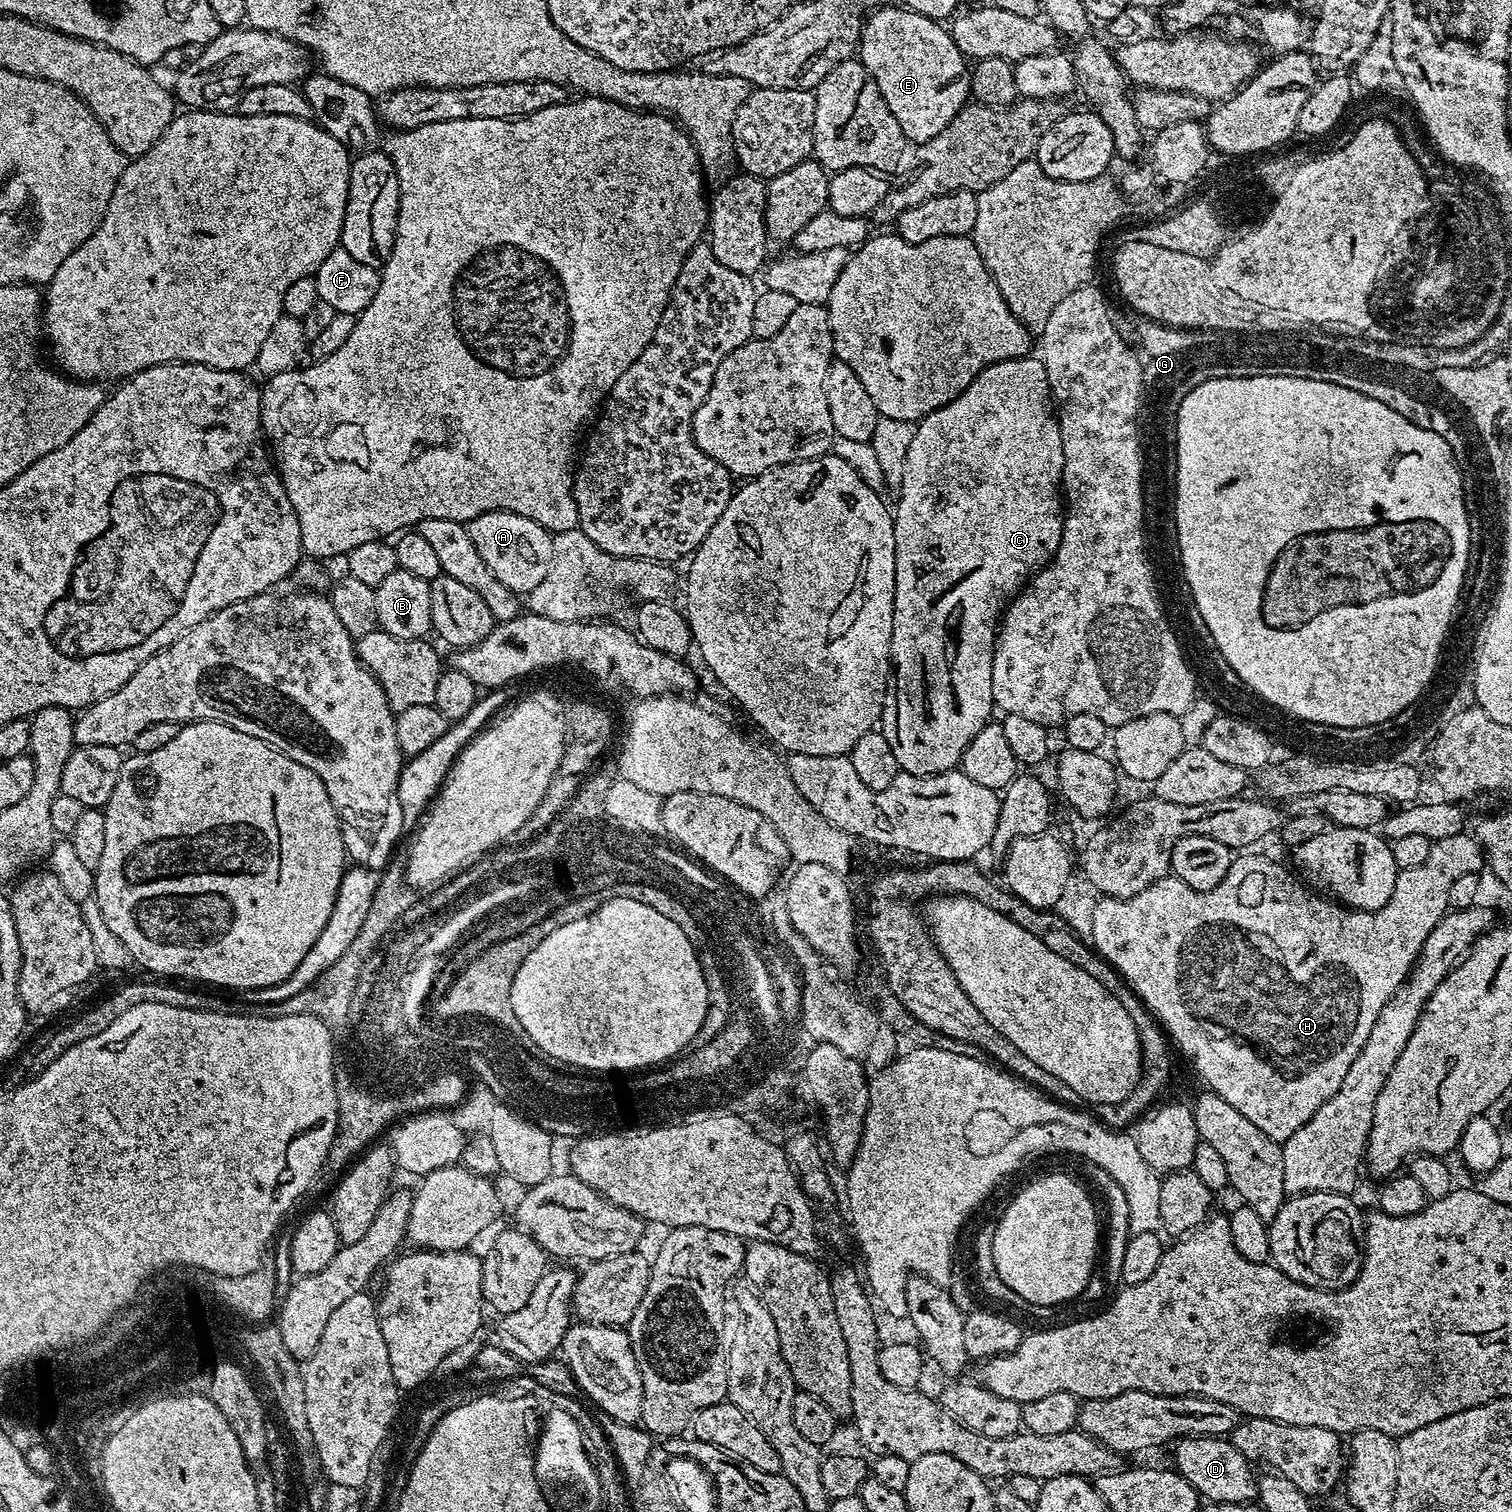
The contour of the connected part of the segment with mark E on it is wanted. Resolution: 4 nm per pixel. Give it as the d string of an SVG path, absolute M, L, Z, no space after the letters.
M886 7L871 9L871 11L865 15L863 27L860 29L858 59L860 63L866 66L866 70L874 78L874 82L878 86L878 90L886 102L886 106L890 106L890 114L894 114L894 118L898 118L898 126L902 128L902 134L904 135L905 141L911 142L913 145L924 144L930 138L934 138L934 134L940 134L949 122L952 121L954 114L958 114L958 110L969 103L970 80L966 75L966 57L958 50L958 46L954 42L951 31L949 31L949 29L939 20L931 20L922 14L911 12L905 8Z

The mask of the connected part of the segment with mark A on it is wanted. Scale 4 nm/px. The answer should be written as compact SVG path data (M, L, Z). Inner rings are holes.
M487 512L467 521L466 531L478 558L489 574L502 586L517 594L527 594L546 578L551 551L551 537L542 526L513 512Z

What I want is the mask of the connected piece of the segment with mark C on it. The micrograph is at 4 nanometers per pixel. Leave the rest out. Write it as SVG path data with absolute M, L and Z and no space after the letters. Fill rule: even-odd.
M1029 354L1019 356L1013 360L1003 360L997 364L985 364L984 368L970 382L970 386L966 386L966 390L962 390L962 394L958 394L958 398L954 398L946 406L942 406L938 410L934 410L929 416L916 424L916 433L914 439L910 441L910 450L906 450L906 458L902 466L902 482L900 483L900 491L895 497L896 508L894 504L894 550L896 551L896 561L894 562L894 630L892 631L892 641L890 642L890 654L892 655L892 663L890 665L890 702L885 703L884 713L880 715L879 731L883 732L886 742L890 742L890 750L894 750L894 758L898 762L898 766L902 772L910 774L918 774L925 776L926 774L938 774L939 772L953 771L959 765L960 759L964 756L966 746L970 746L970 742L974 742L974 734L978 734L978 730L982 730L993 719L994 705L992 703L992 651L996 645L996 630L998 621L1002 615L1002 609L1011 601L1012 597L1024 587L1026 578L1045 568L1051 560L1054 553L1058 550L1058 546L1062 542L1062 530L1064 529L1064 518L1062 515L1062 466L1064 459L1062 458L1062 434L1060 433L1060 423L1056 420L1054 411L1054 401L1051 397L1052 391L1048 385L1046 378L1046 366L1041 362L1039 355Z

